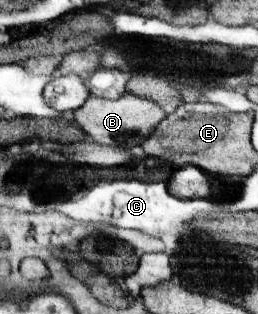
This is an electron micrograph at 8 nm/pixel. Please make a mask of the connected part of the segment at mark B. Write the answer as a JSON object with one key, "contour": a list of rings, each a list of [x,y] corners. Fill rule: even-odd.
{"contour":[[[131,92],[123,94],[117,100],[89,96],[89,100],[81,108],[75,110],[77,124],[91,136],[93,142],[107,144],[107,146],[119,146],[119,148],[127,148],[127,146],[131,148],[131,146],[141,144],[165,116],[167,112],[159,104],[147,98],[139,98]]]}

